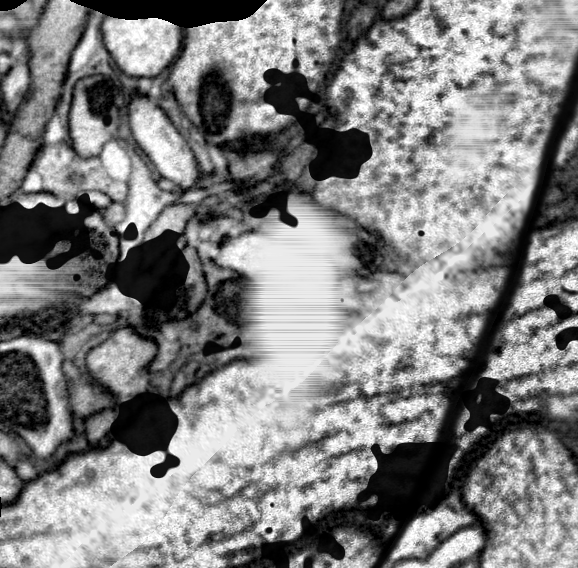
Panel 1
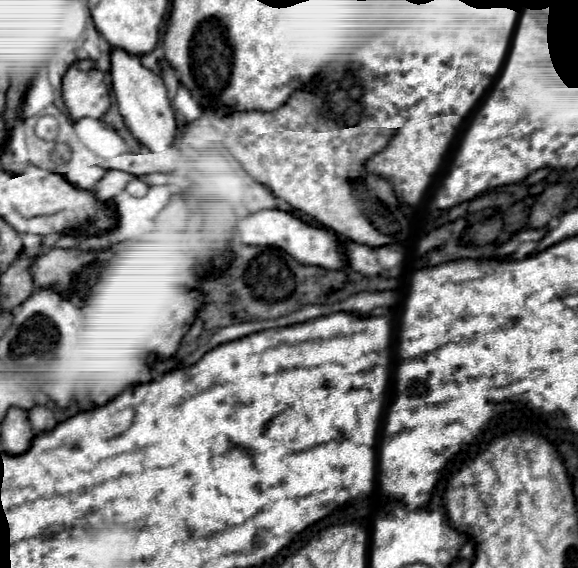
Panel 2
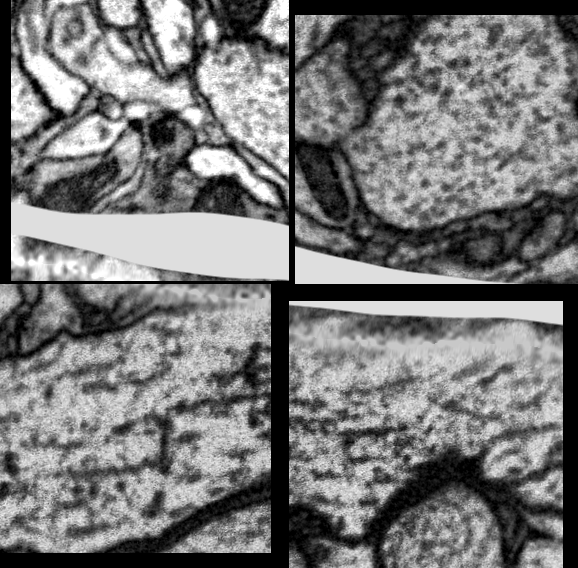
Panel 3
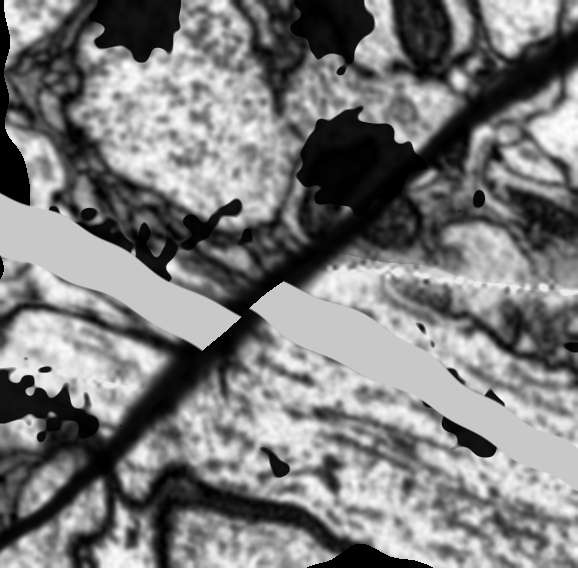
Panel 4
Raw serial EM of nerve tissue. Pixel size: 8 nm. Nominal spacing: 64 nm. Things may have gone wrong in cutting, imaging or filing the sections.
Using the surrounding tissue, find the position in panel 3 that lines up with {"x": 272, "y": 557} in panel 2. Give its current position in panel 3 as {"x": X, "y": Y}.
{"x": 166, "y": 533}

